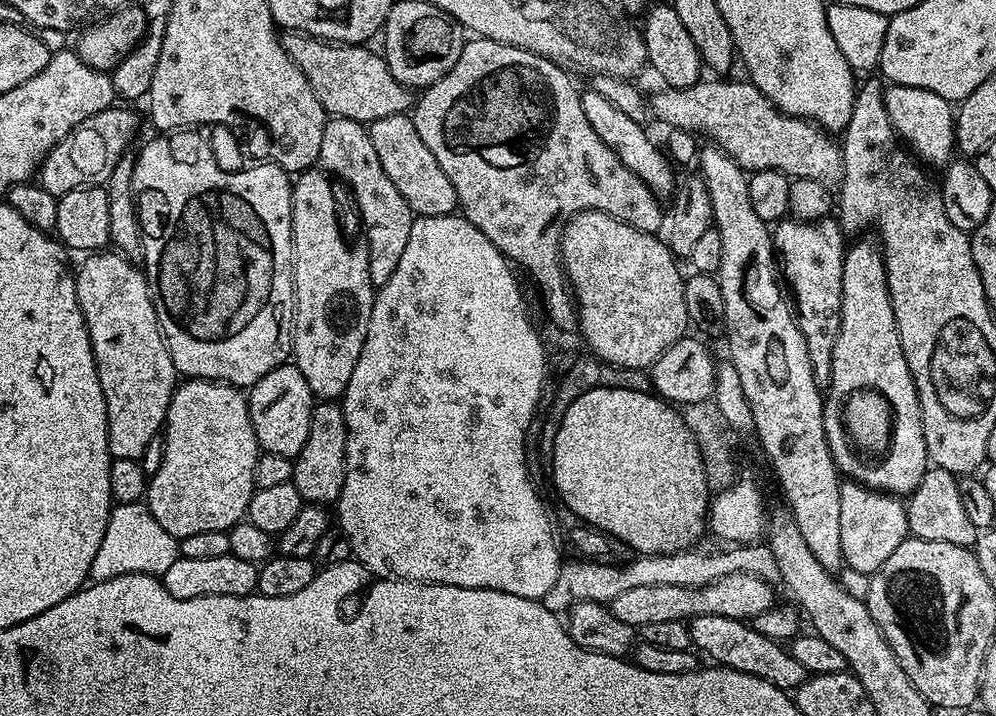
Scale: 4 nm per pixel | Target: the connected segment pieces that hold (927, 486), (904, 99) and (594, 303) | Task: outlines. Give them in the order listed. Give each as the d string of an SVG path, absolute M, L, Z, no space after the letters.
M929 467L920 479L920 485L910 493L906 500L908 510L908 530L917 540L926 542L950 542L954 546L972 548L978 530L966 514L960 493L961 481L957 473L944 468Z
M891 85L885 91L884 101L890 114L893 128L903 141L906 141L923 163L947 165L955 151L955 115L951 103L920 87Z
M580 212L565 227L562 263L578 293L579 331L584 331L589 346L597 353L592 352L604 359L605 365L651 369L654 361L689 331L685 277L680 276L677 257L659 235L638 230L605 212Z

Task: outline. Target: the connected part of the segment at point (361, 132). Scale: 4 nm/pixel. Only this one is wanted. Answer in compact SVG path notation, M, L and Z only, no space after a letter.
M332 118L325 123L318 164L323 171L347 185L350 192L352 187L354 208L359 215L364 238L368 241L370 282L373 289L379 290L386 282L390 282L390 276L394 274L399 260L402 259L402 250L406 250L406 241L410 238L410 226L414 219L412 207L408 205L406 198L402 198L402 194L398 192L398 186L390 182L386 170L382 170L382 162L378 162L378 153L374 151L374 142L370 142L367 127L359 120Z

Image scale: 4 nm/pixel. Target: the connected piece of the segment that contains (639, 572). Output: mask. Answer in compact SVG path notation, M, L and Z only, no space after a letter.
M667 552L657 556L637 555L636 560L627 562L597 562L592 558L580 558L577 564L565 563L560 569L558 578L554 578L554 586L546 590L543 603L546 610L564 614L573 604L594 602L608 606L611 601L626 590L637 589L638 586L680 586L700 588L711 583L711 568L706 566L700 556L687 556L686 553Z

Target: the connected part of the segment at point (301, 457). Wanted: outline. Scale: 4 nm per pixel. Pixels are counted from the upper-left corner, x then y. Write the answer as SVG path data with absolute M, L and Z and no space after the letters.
M336 400L313 403L310 434L306 438L306 446L302 446L302 450L294 458L290 481L298 490L301 501L328 506L339 500L346 474L347 441L348 427L343 407Z

